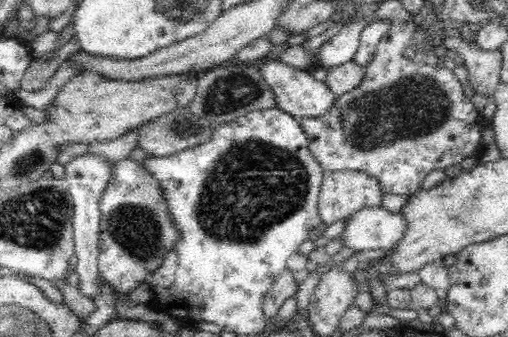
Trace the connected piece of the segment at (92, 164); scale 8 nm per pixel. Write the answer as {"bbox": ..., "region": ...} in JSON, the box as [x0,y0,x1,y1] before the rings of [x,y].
{"bbox":[65,152,114,299],"region":[[[86,152],[82,156],[72,158],[65,167],[66,186],[72,195],[74,203],[73,233],[75,238],[75,255],[77,256],[76,274],[78,274],[78,288],[80,293],[86,297],[94,299],[97,296],[99,278],[98,266],[98,244],[100,240],[101,212],[99,211],[99,200],[103,190],[111,179],[111,168],[114,164],[106,162],[99,156],[94,156],[91,152]]]}

